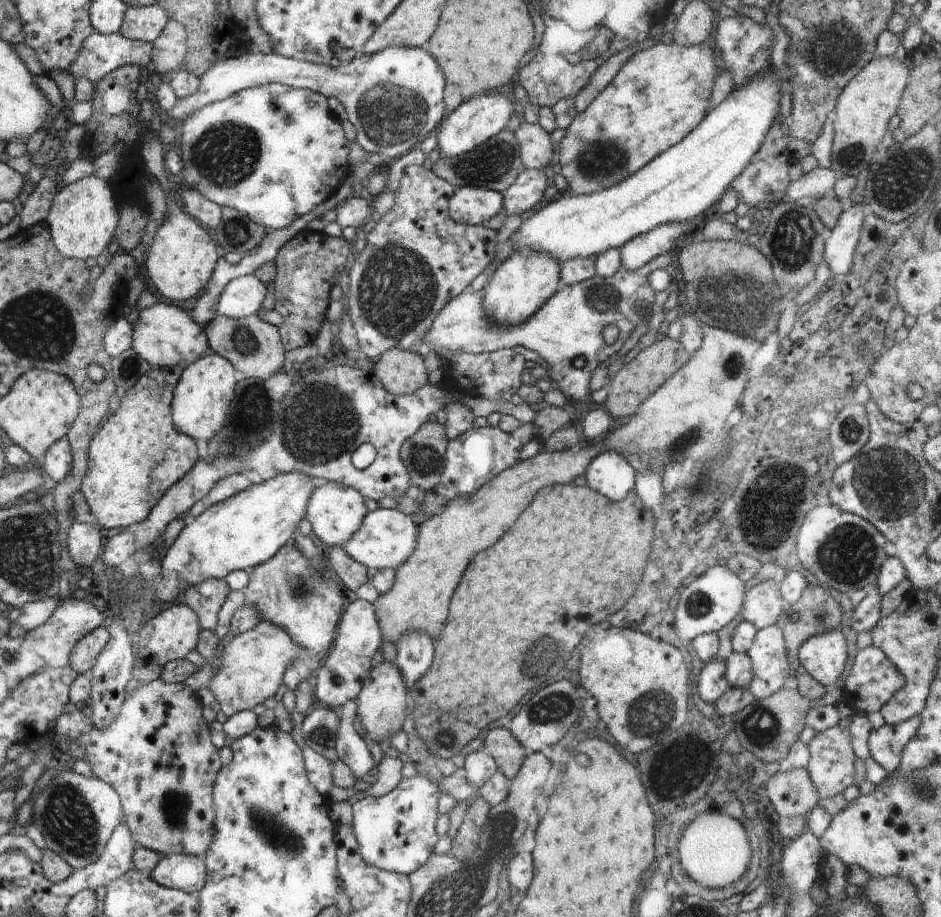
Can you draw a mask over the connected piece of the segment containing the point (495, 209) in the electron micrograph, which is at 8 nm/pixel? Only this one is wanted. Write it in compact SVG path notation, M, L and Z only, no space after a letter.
M464 185L452 193L449 215L465 225L481 225L503 209L503 193Z

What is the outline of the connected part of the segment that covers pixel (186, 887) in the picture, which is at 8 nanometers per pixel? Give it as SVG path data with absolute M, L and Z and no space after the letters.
M180 853L162 856L150 875L162 886L197 895L204 886L206 871L204 858Z

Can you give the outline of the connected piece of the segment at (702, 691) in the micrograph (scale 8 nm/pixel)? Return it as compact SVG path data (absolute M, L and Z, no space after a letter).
M712 659L702 668L698 678L698 694L704 702L715 703L730 686L724 659Z

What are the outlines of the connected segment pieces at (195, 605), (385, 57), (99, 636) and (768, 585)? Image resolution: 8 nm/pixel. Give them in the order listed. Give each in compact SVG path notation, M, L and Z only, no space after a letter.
M224 579L203 580L194 586L186 587L185 604L196 613L202 629L215 630L218 613L229 592L228 583Z
M392 45L371 55L364 53L354 57L347 65L338 67L255 50L238 58L216 61L199 81L197 91L178 99L174 108L165 114L165 119L171 123L185 121L203 106L223 101L242 89L270 83L283 84L308 89L326 98L338 98L346 110L347 120L356 128L356 142L366 152L402 159L413 147L435 133L447 115L443 99L444 76L440 66L427 50L406 45Z
M106 625L95 628L92 636L83 636L80 644L76 643L76 656L72 656L72 664L76 664L76 672L80 675L89 674L95 666L96 659L103 652L103 648L110 642L111 633Z
M767 580L761 582L745 593L742 616L749 623L752 623L757 630L778 624L778 618L785 612L787 605L783 600L780 590L781 583Z

